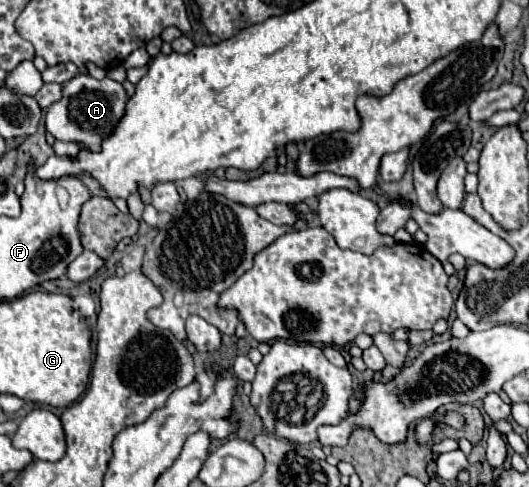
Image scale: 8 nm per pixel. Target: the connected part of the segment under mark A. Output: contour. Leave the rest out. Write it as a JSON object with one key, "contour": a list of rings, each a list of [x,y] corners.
{"contour":[[[76,75],[62,85],[62,99],[46,109],[46,131],[60,141],[74,141],[92,151],[100,149],[100,141],[108,137],[114,125],[120,121],[126,103],[126,91],[112,79],[94,79],[90,75]]]}

